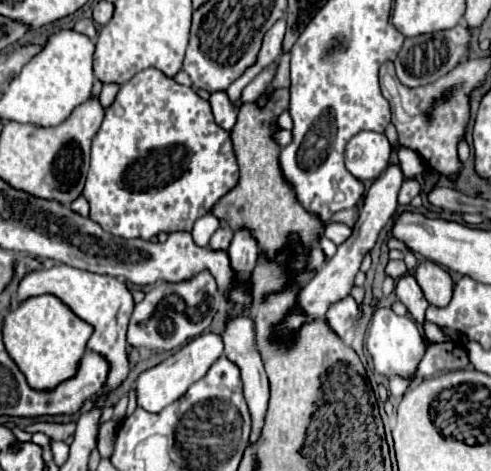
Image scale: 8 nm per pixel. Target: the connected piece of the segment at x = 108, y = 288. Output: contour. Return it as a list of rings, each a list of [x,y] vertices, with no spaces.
[[[54,265],[52,269],[38,269],[38,271],[28,273],[18,285],[16,301],[22,303],[30,297],[44,295],[44,293],[58,297],[74,315],[78,315],[82,321],[94,327],[88,349],[110,359],[110,375],[106,379],[106,385],[110,389],[122,385],[122,381],[128,377],[128,371],[130,371],[126,327],[134,309],[134,301],[132,301],[128,287],[110,275],[98,275],[98,273],[76,269],[70,265]]]

